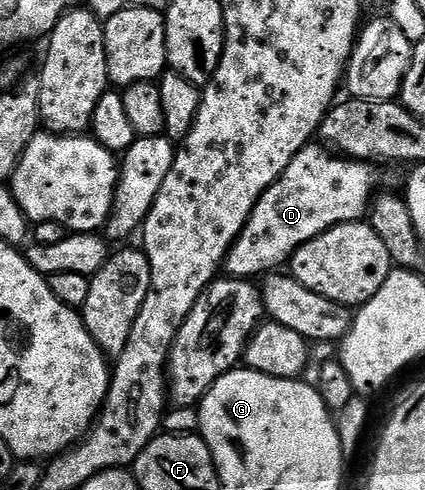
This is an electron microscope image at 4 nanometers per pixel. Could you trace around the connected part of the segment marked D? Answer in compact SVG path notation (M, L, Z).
M318 143L307 144L253 207L239 238L227 253L226 276L259 279L270 275L282 270L309 239L317 239L317 235L350 221L363 221L380 188L375 169L374 164L329 153Z

